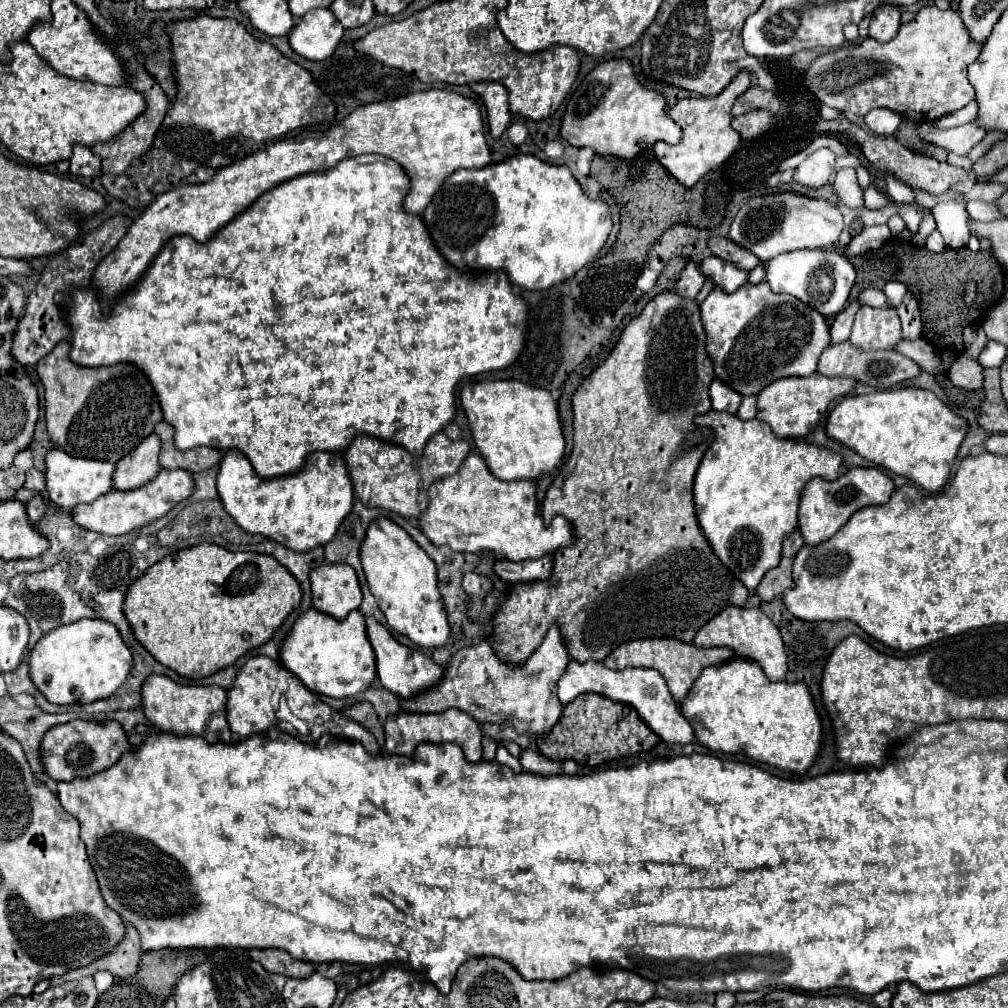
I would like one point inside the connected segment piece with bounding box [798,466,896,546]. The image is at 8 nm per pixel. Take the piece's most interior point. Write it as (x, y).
(825, 507)

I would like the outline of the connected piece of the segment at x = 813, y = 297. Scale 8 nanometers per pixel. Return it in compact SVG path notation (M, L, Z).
M820 248L792 250L792 252L778 254L772 260L764 262L764 268L766 268L766 282L772 292L790 294L802 300L804 304L812 306L814 310L818 310L822 316L836 316L838 312L844 310L848 302L848 294L856 280L856 268L846 256L836 252L826 252Z

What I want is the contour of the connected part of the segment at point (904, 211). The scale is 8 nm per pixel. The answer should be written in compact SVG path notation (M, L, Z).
M898 204L900 208L900 216L904 218L912 238L918 234L918 226L920 226L920 220L922 220L922 210L918 206L912 206L912 204Z

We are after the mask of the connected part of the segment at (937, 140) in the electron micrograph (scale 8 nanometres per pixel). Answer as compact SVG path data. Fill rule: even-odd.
M928 122L918 126L918 134L924 138L924 142L942 146L960 156L968 154L986 136L986 132L982 132L982 128L978 128L978 124L974 122L956 126L956 128L946 128L942 132L934 132L934 122Z

